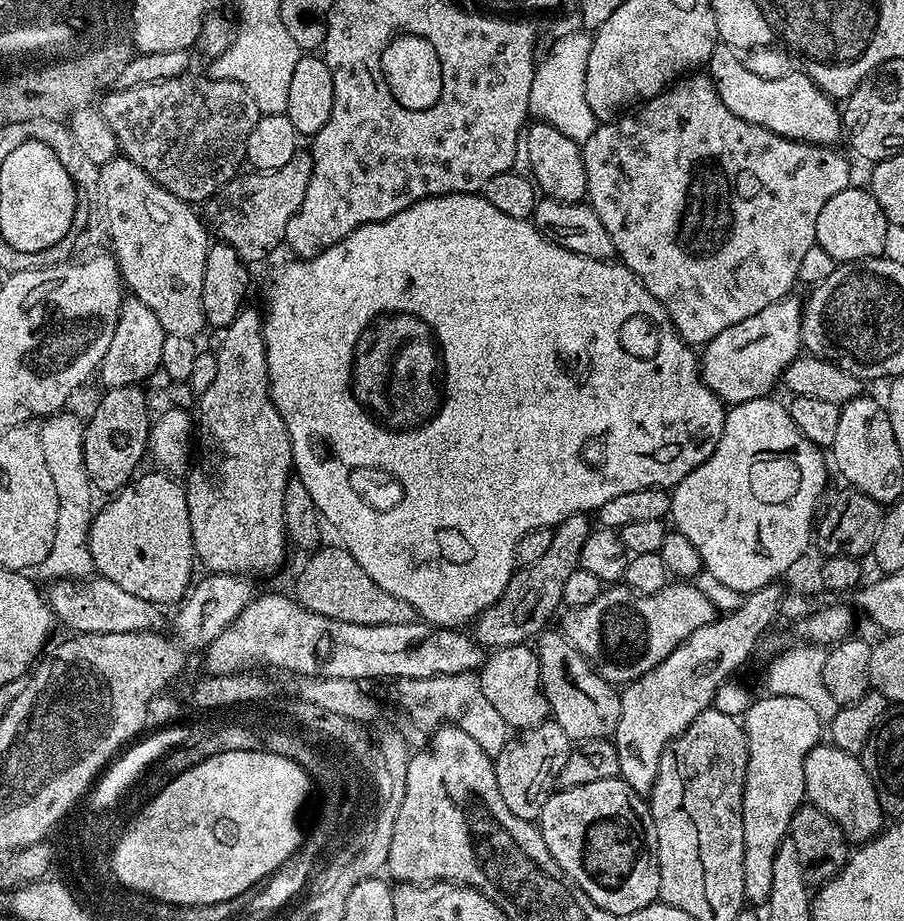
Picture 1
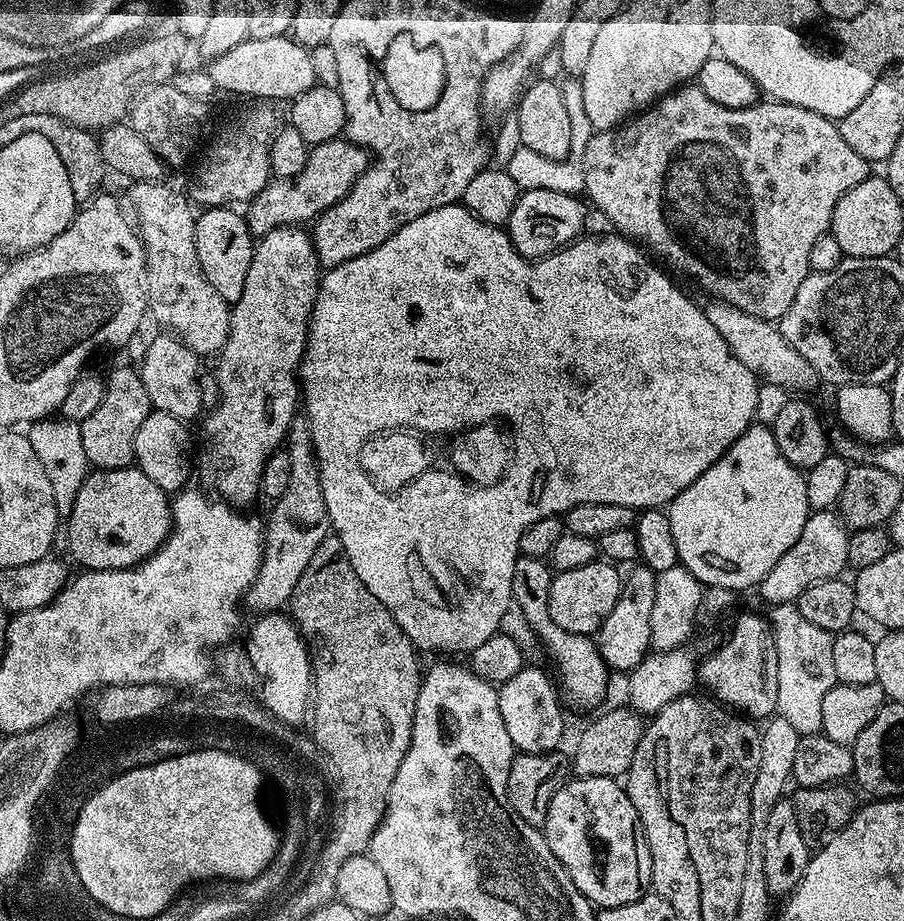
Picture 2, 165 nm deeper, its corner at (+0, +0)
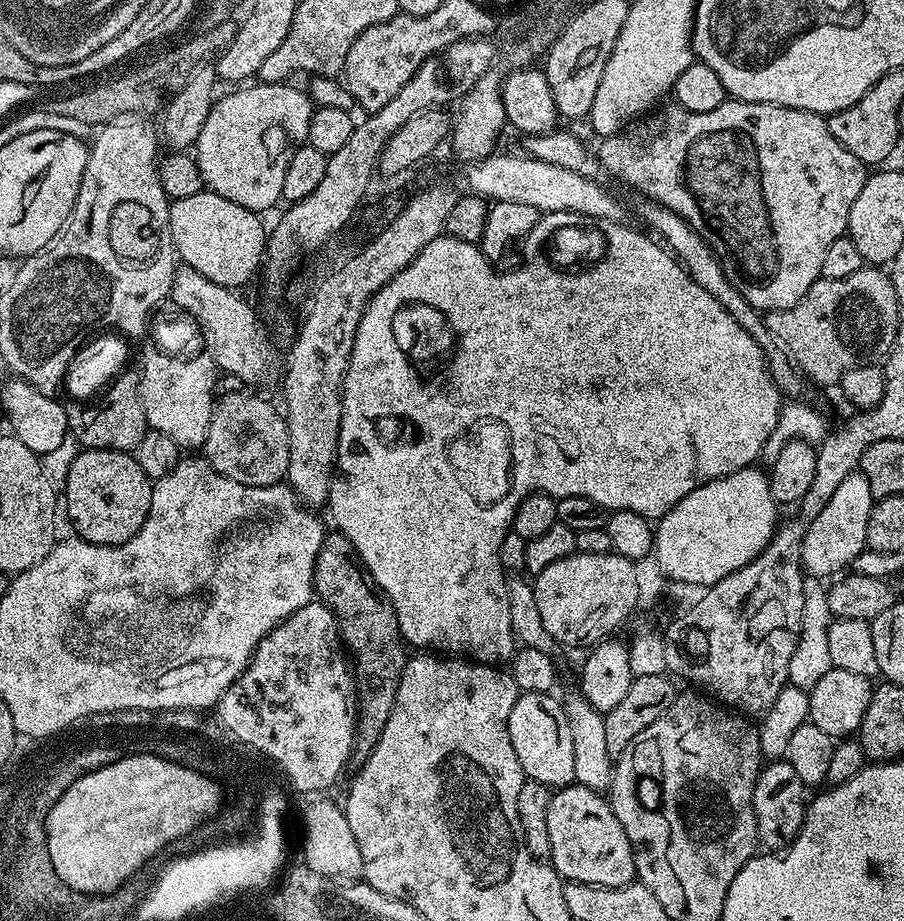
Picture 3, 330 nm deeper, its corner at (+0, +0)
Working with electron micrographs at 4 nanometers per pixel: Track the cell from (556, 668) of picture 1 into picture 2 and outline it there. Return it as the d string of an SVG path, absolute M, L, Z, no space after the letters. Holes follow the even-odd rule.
M519 555L516 558L514 582L512 583L512 598L515 607L520 607L524 620L536 631L542 647L548 651L550 659L556 663L555 675L558 686L565 701L569 700L576 708L592 708L604 700L608 692L608 676L610 669L596 649L596 641L591 635L571 633L558 626L550 616L550 594L554 572L544 560ZM560 675L560 680L559 676ZM565 696L565 697L564 697Z

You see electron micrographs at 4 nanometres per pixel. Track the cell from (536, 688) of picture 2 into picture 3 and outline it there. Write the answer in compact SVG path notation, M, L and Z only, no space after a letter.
M521 692L520 697L514 702L514 710L510 710L508 729L510 730L510 743L514 745L514 754L518 754L518 762L522 766L525 777L539 784L545 784L547 788L559 790L561 788L567 788L574 781L574 741L570 739L570 722L564 713L564 705L559 699L555 700L554 697L555 695L546 692Z

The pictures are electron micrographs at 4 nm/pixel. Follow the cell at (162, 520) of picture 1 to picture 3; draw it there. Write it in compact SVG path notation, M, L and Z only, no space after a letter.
M85 448L74 458L70 474L62 486L62 496L68 499L68 516L76 527L75 535L95 544L121 544L146 522L150 510L153 481L143 473L132 452Z

